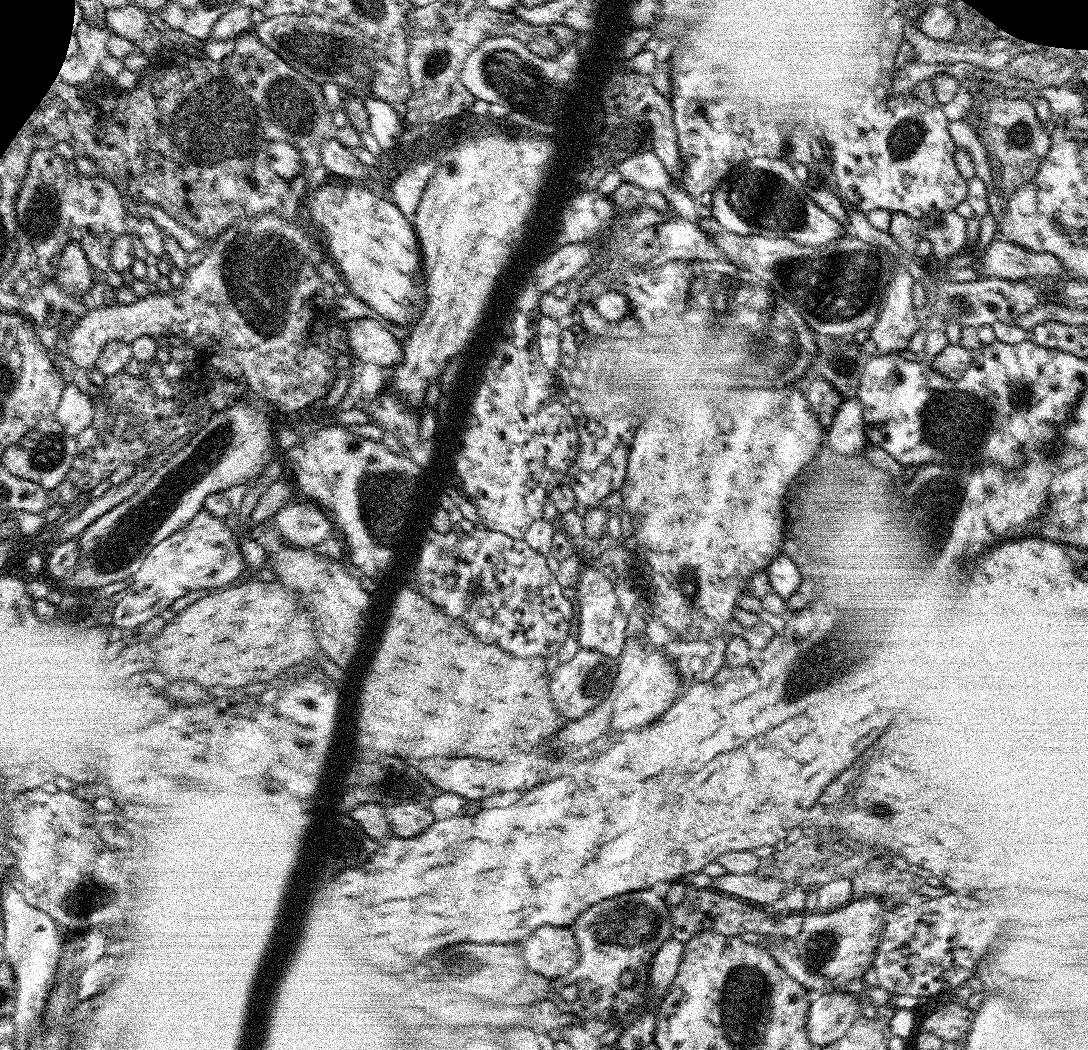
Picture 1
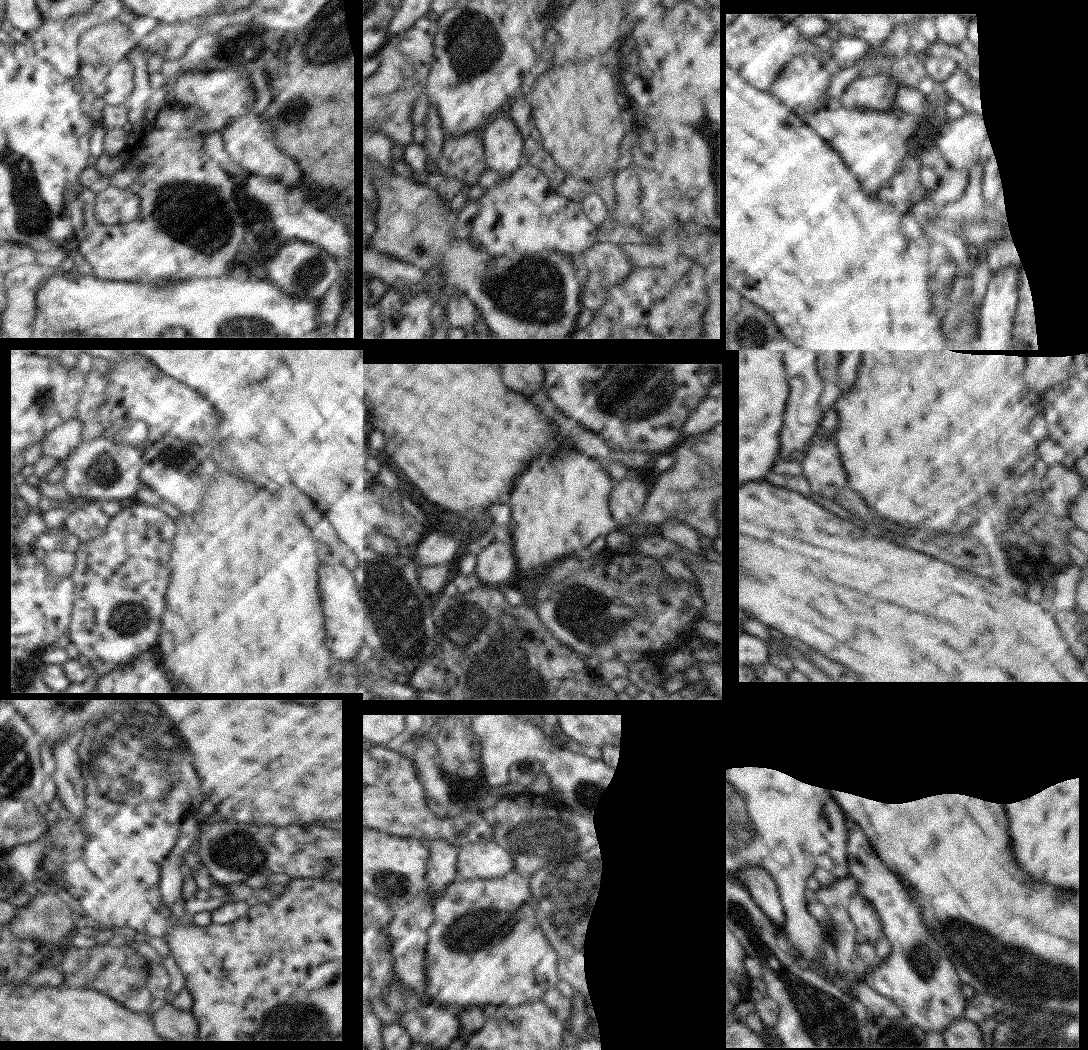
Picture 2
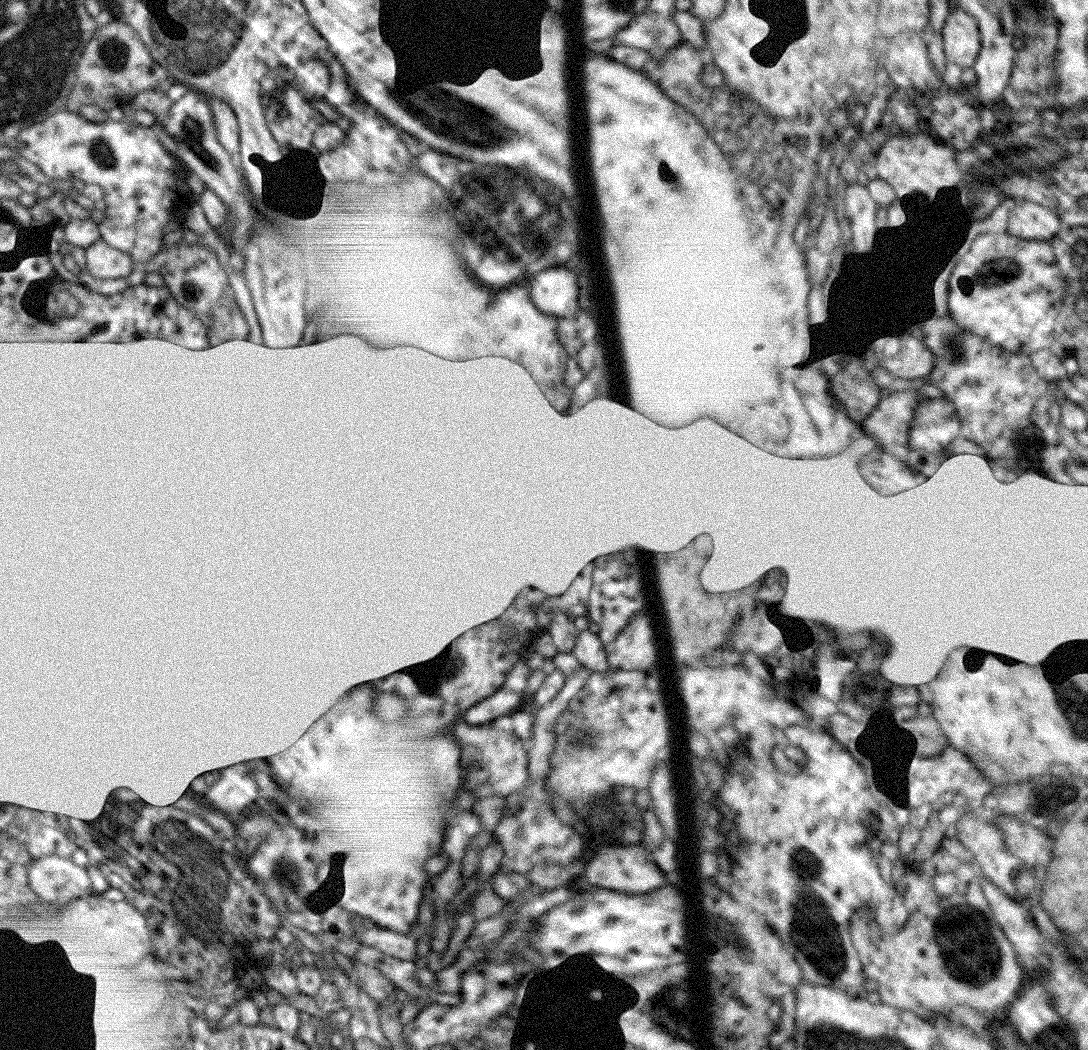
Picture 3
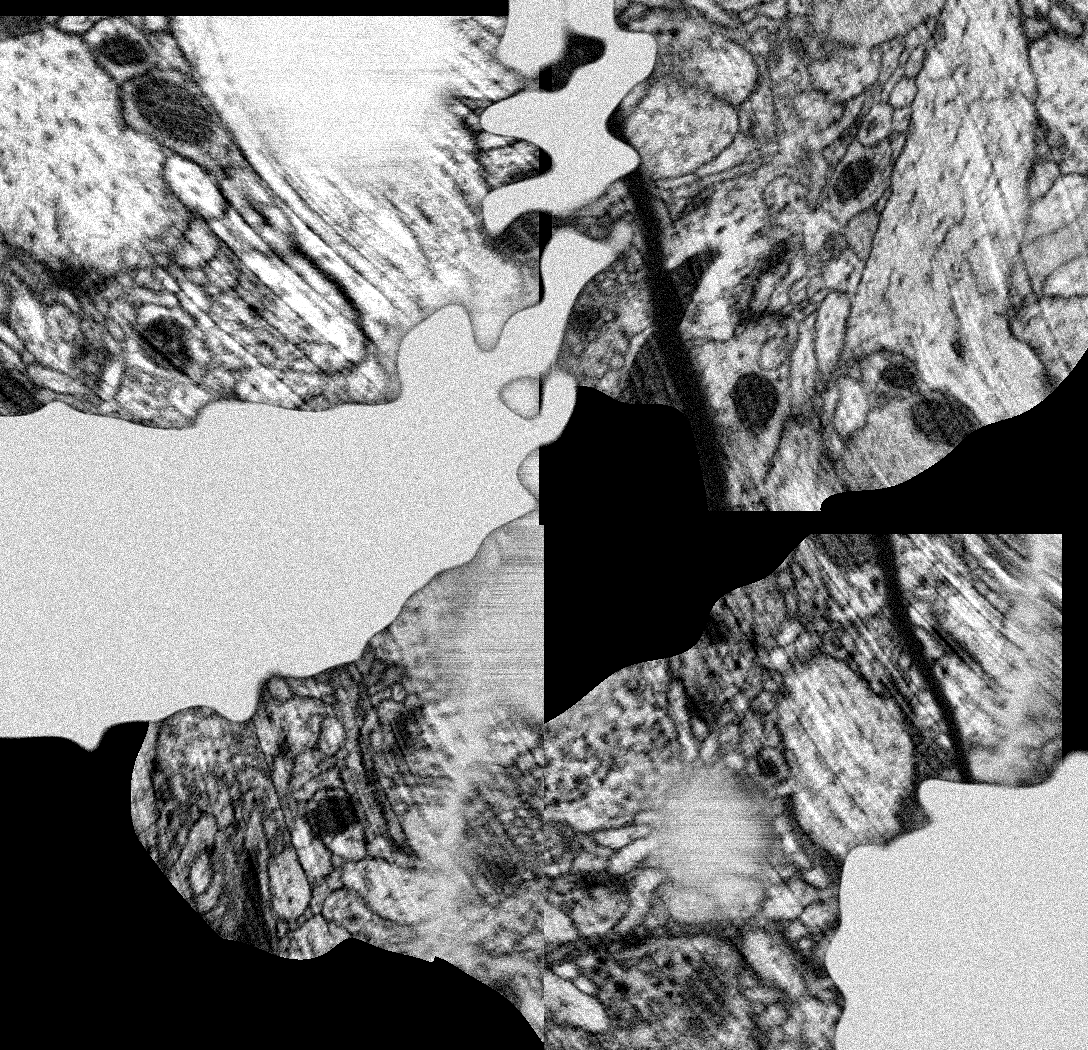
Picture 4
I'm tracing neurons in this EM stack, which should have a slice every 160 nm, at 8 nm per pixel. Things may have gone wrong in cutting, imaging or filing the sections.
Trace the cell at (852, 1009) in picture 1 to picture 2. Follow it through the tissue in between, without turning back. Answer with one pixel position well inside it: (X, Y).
(483, 860)

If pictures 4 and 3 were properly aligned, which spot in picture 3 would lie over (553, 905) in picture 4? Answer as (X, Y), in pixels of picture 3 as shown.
(40, 849)

